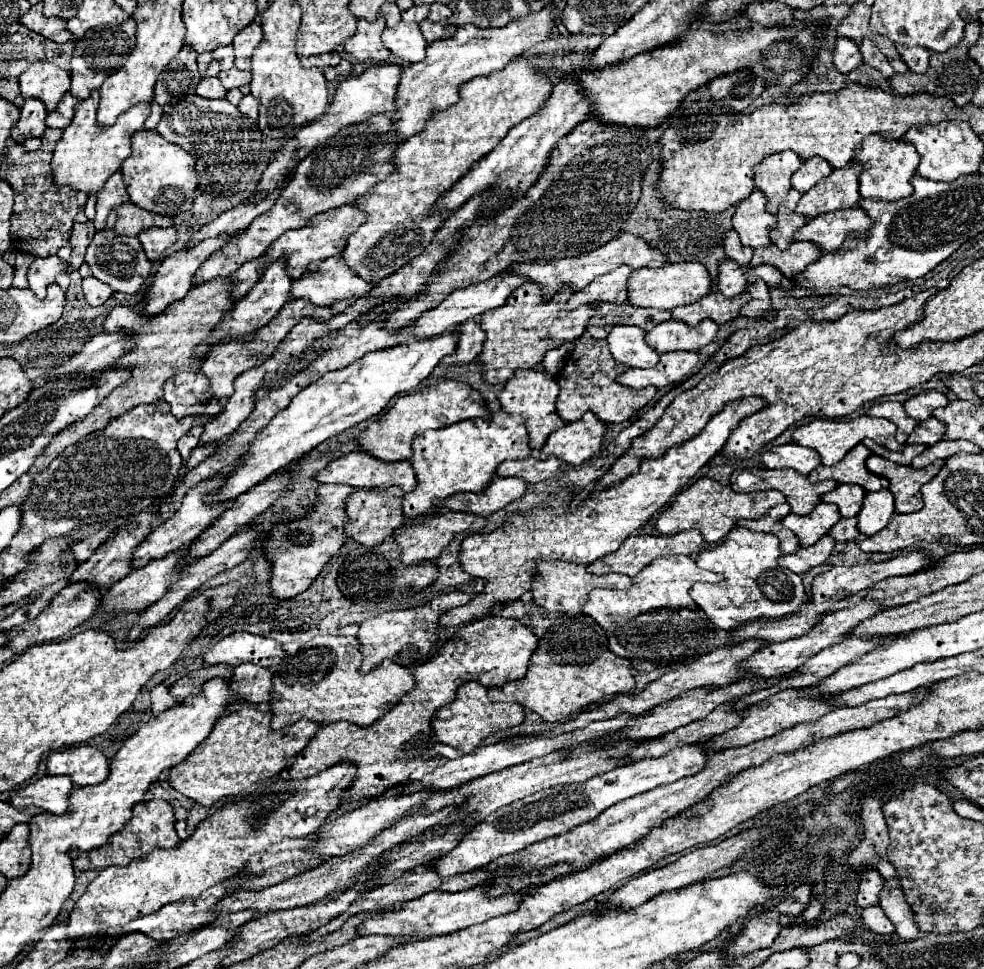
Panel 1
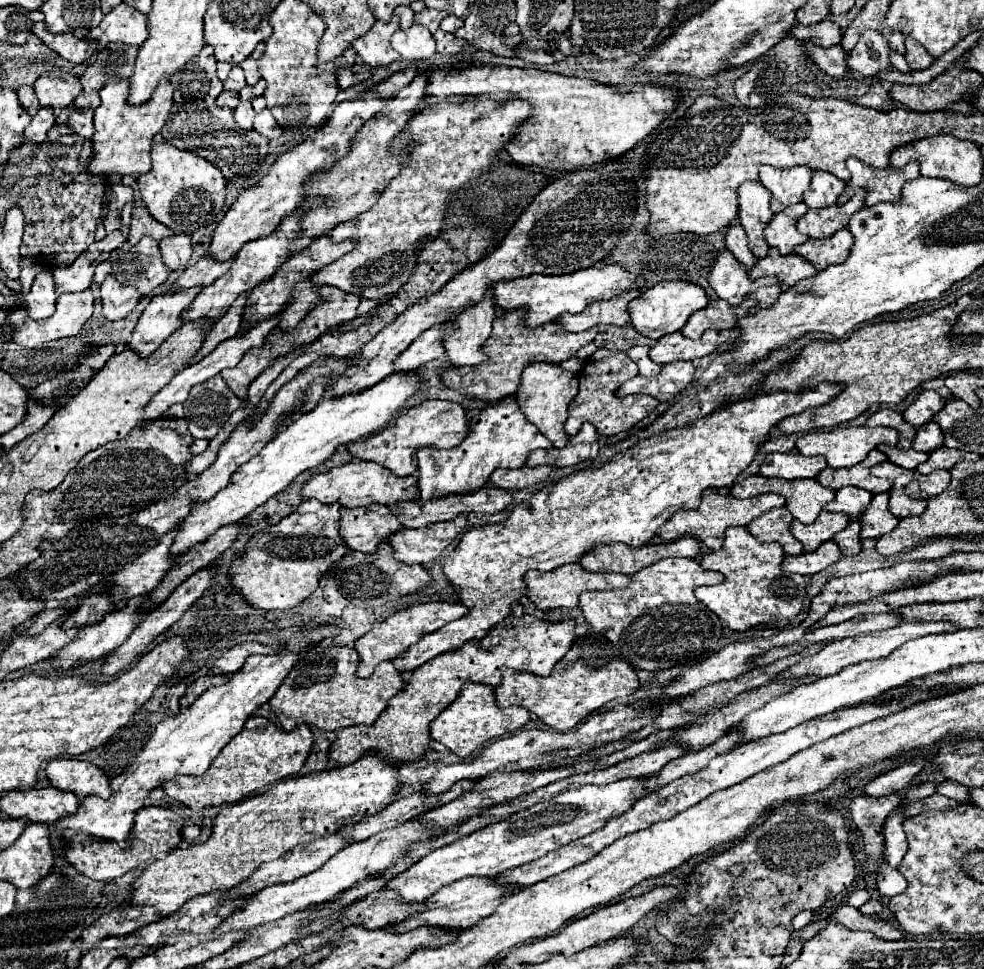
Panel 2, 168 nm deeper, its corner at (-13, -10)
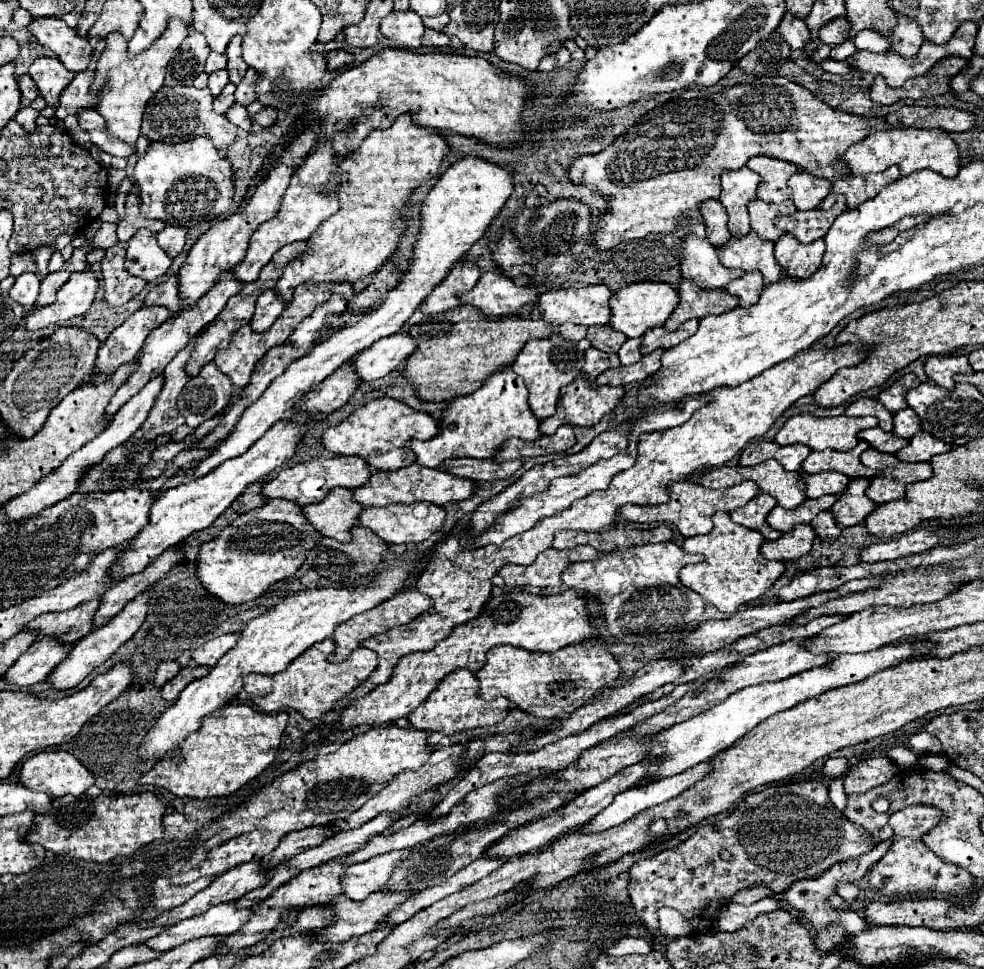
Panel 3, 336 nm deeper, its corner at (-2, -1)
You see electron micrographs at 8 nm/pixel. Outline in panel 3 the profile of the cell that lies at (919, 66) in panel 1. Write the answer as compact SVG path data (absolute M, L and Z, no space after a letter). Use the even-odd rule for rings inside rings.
M898 16L898 26L892 32L890 44L892 48L904 56L904 58L912 58L918 54L920 44L924 42L922 30L918 30L918 24L914 24L914 20L906 20L906 16Z

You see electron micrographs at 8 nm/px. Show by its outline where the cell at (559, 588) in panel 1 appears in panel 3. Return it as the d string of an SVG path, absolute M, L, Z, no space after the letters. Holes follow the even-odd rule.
M578 546L572 550L554 550L548 548L542 552L534 564L530 566L518 566L518 564L506 564L498 574L504 578L506 586L560 586L562 572L574 564L574 562L586 562L586 560L598 560L600 552L590 546Z

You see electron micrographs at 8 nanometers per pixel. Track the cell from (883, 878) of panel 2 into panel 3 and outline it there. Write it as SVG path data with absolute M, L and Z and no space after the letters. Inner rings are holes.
M836 778L836 780L830 782L830 800L844 814L844 810L846 810L846 794L844 794L844 788L842 788L842 778Z

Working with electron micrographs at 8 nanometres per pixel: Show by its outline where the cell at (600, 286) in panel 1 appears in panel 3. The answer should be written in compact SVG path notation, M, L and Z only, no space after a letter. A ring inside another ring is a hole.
M606 284L558 288L542 296L530 318L550 324L574 322L584 326L604 326L610 320L610 296L612 292Z

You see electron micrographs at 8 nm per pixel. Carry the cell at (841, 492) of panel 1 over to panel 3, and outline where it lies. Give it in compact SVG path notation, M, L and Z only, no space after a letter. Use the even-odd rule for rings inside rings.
M840 472L804 474L804 480L806 480L806 496L808 498L820 498L826 494L840 496L846 492L846 486L850 482L850 478L842 476Z

